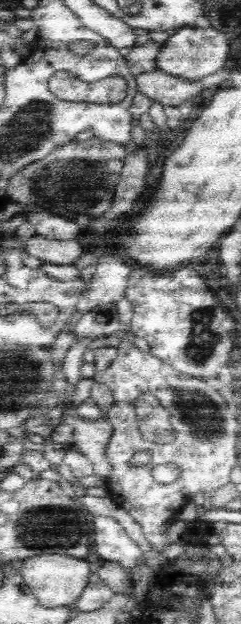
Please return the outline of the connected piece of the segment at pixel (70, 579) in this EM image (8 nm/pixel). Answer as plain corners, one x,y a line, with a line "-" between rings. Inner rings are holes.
40,554
36,557
26,558
18,572
23,586
31,592
39,607
59,608
74,604
87,587
90,578
89,563
85,559
61,556
61,554

